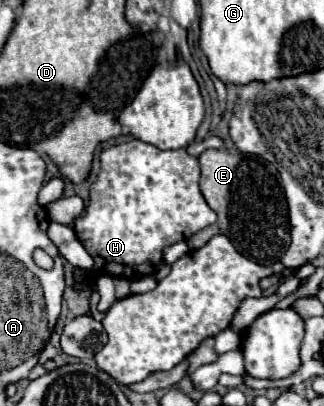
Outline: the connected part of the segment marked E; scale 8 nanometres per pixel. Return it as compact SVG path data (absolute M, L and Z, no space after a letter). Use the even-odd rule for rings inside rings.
M204 150L200 154L200 190L206 198L208 206L218 214L218 220L204 230L196 232L188 238L188 248L198 250L202 248L212 236L224 234L230 238L234 248L246 256L248 260L260 266L272 266L280 262L284 250L288 248L290 234L288 234L288 206L284 188L280 184L278 170L254 156L254 154L240 154L240 152L220 152L220 150Z

